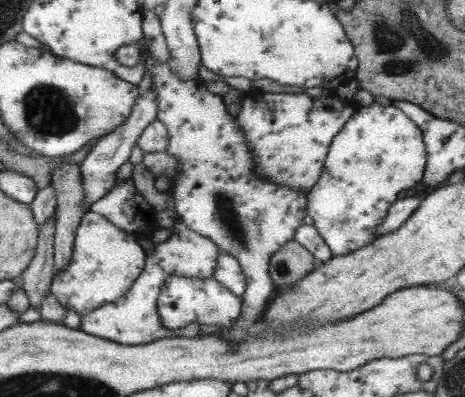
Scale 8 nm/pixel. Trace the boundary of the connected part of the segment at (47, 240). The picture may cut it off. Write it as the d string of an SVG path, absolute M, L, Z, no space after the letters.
M57 209L53 216L39 227L35 255L19 277L20 287L29 296L30 305L40 309L44 297L50 293L54 276L54 231Z

